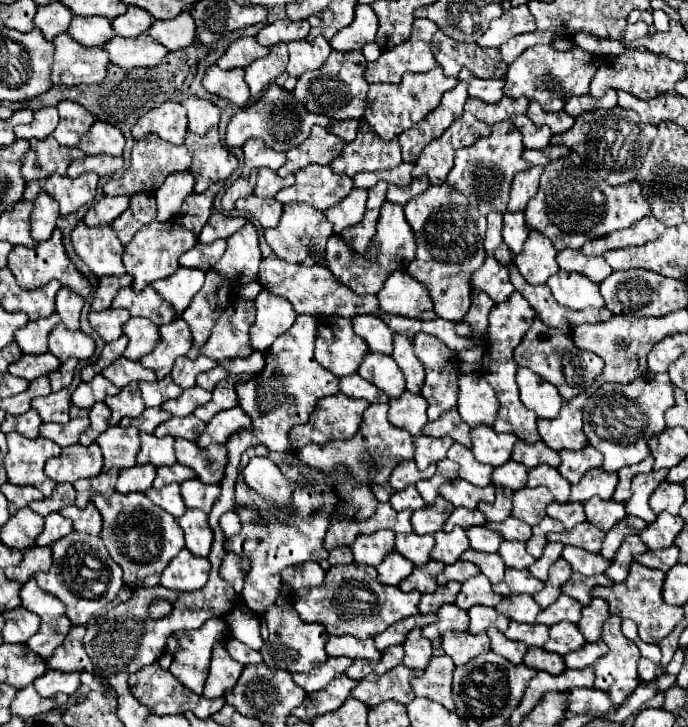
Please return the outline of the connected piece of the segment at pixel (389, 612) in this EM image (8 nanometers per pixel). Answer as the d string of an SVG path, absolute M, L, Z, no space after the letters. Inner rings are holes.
M349 563L349 565L331 567L321 587L303 589L301 595L293 601L293 607L301 615L303 621L321 623L331 635L349 633L359 639L369 639L375 633L385 631L395 621L419 613L417 611L419 597L421 597L419 591L403 593L399 591L399 587L379 583L375 579L373 567Z

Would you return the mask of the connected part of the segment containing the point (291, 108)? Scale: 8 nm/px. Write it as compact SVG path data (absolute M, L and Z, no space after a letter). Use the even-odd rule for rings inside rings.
M273 83L271 87L267 87L263 97L259 97L253 105L241 109L237 115L231 117L231 121L227 125L227 133L225 133L225 143L227 143L227 147L241 147L247 139L259 137L267 143L267 147L271 147L275 151L289 151L291 147L297 147L299 143L303 143L303 139L307 139L313 125L321 125L345 141L353 141L359 131L359 121L355 121L355 119L333 121L333 119L327 119L325 115L309 113L303 107L303 103L299 103L295 99L295 95L291 91L285 91L283 87Z

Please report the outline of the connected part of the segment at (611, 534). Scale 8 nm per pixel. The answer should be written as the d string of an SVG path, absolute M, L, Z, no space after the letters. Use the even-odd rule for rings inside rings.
M623 523L615 525L611 531L605 533L603 547L601 547L599 553L601 553L605 559L613 559L615 553L617 553L617 549L619 549L619 545L621 545L621 539L623 539L625 535L627 535L627 525L623 525Z

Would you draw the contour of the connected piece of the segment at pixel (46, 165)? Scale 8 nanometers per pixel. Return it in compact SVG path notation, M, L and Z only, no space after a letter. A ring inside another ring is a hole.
M53 135L47 139L31 139L29 143L31 149L21 161L21 173L27 183L35 179L47 179L53 173L65 175L71 161L85 157L79 147L63 147Z

